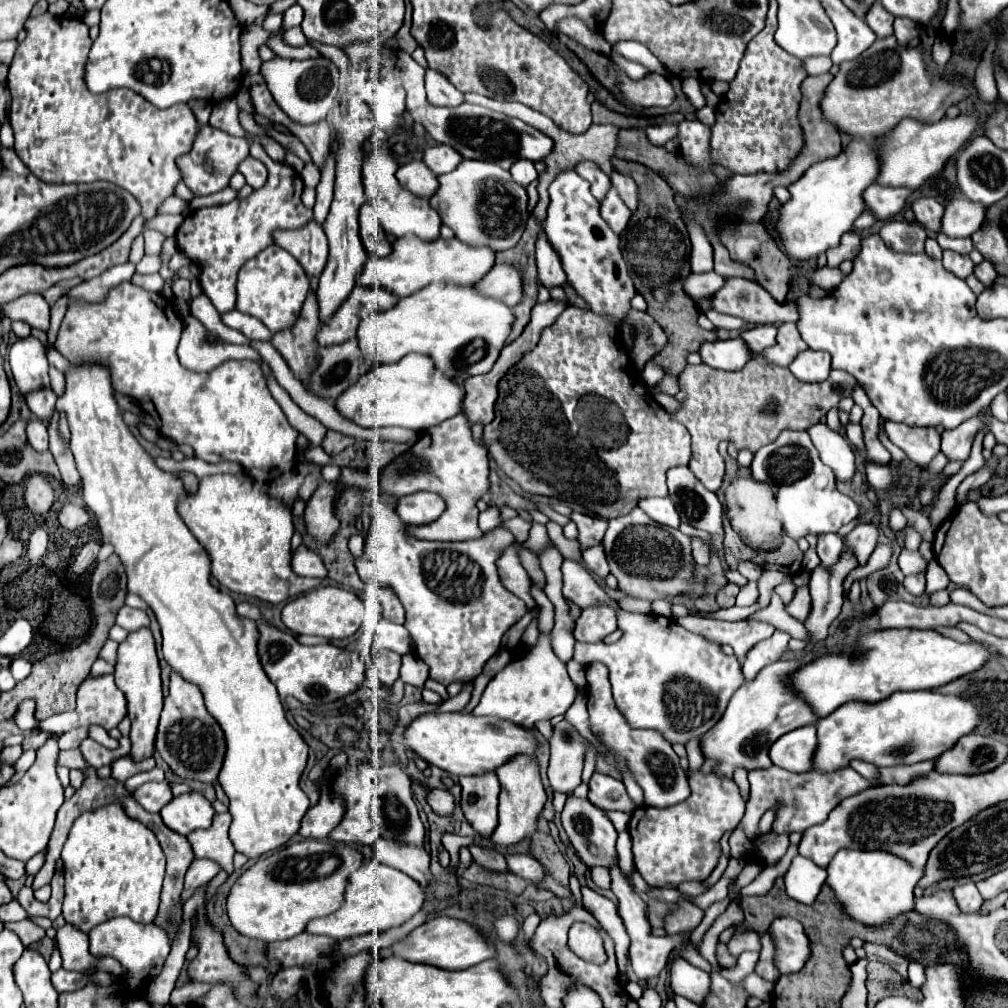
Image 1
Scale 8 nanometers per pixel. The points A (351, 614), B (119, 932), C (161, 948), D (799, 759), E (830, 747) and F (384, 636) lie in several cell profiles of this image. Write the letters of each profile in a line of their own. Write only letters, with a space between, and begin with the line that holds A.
A
B C
D
E
F

